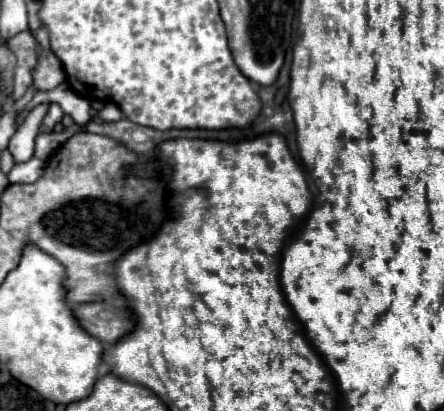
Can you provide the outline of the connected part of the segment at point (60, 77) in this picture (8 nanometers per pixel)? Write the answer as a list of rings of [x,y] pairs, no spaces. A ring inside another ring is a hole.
[[[41,50],[39,62],[33,68],[33,86],[38,91],[49,91],[65,82],[65,72],[59,58],[51,50]]]

